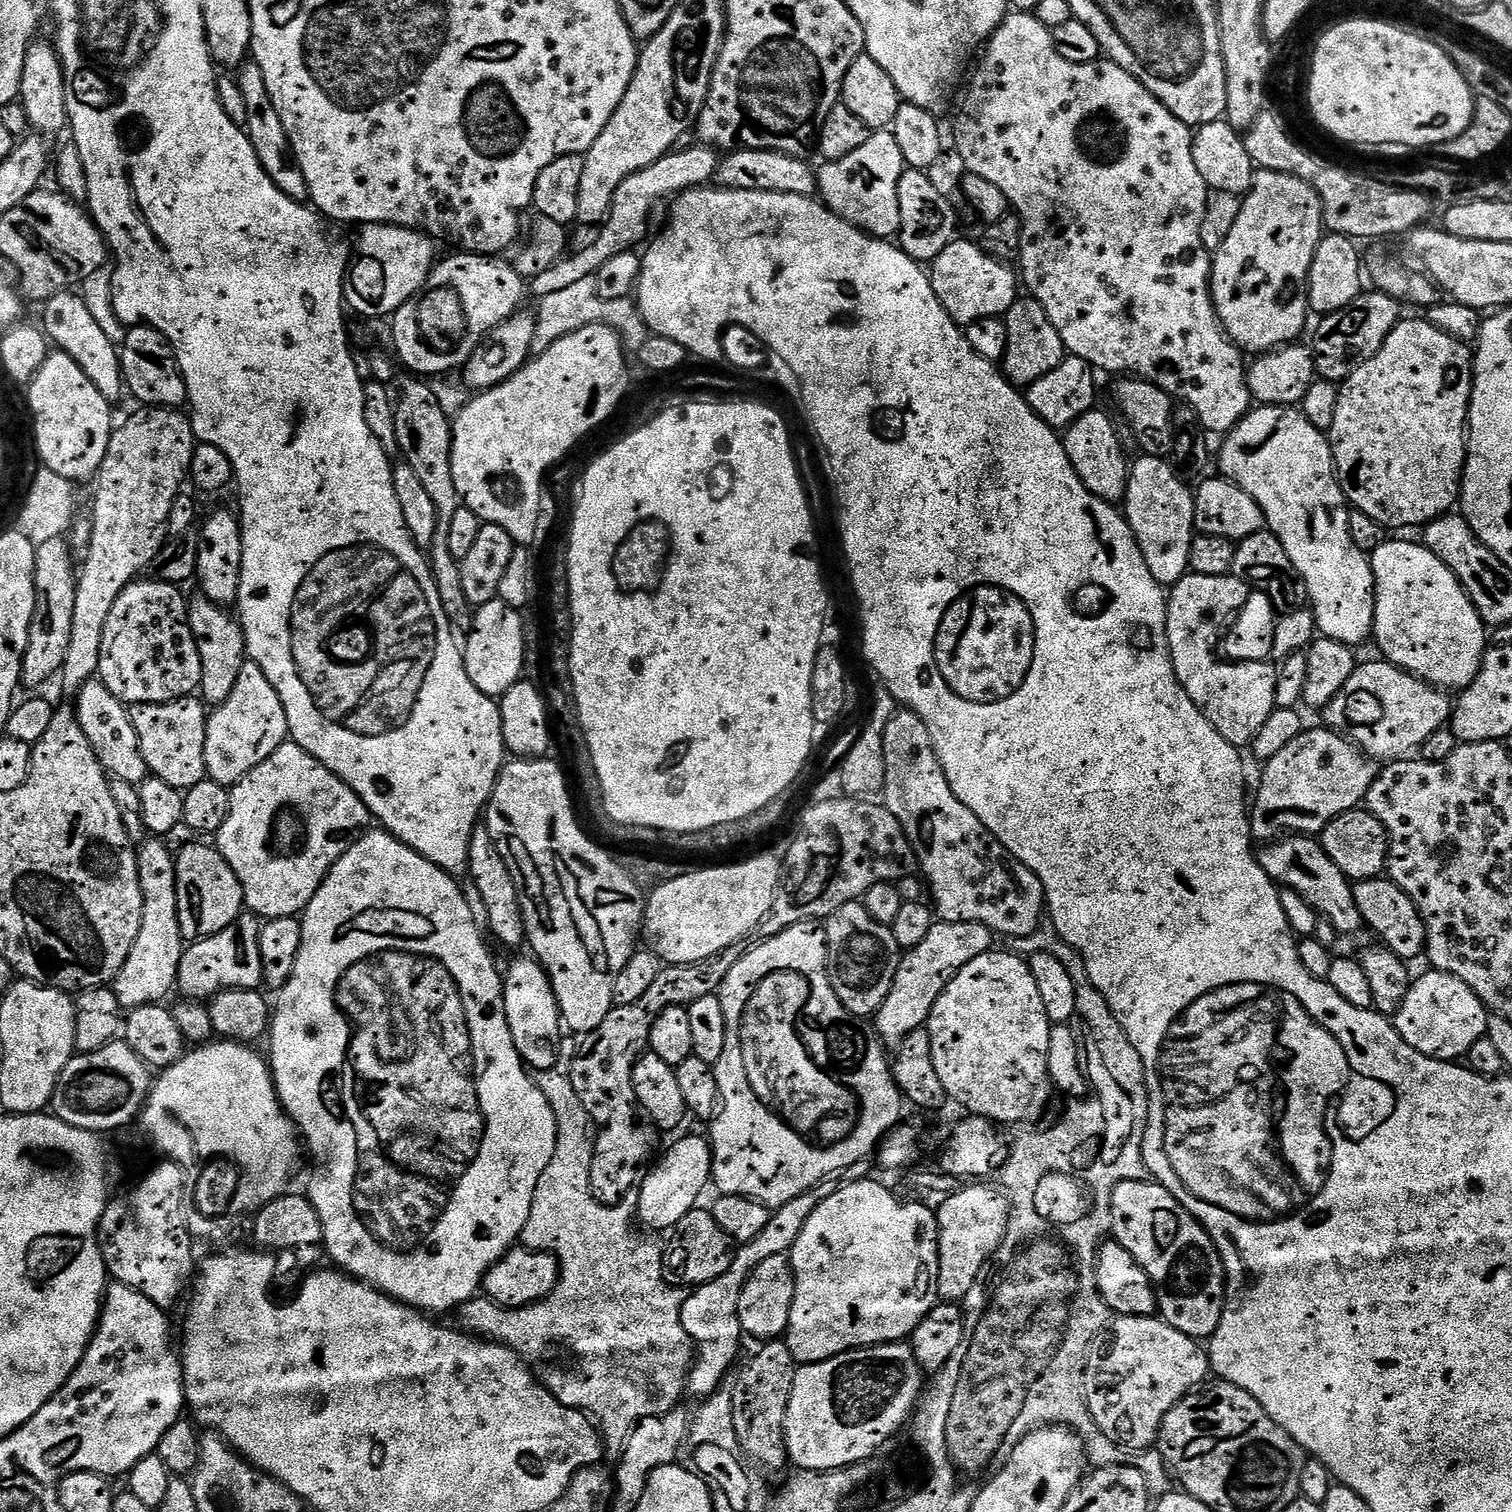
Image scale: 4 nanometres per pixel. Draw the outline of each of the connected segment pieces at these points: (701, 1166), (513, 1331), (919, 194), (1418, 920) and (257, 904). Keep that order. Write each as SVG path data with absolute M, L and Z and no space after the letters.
M688 1136L680 1139L664 1156L664 1158L645 1175L641 1181L636 1201L637 1217L650 1228L670 1230L674 1228L688 1212L699 1203L699 1196L705 1186L709 1185L712 1174L712 1150L709 1141L698 1136Z
M564 1044L560 1053L560 1061L555 1070L539 1073L535 1077L536 1084L546 1094L556 1119L556 1149L554 1158L550 1158L550 1166L538 1178L538 1186L534 1190L534 1206L530 1206L530 1218L526 1218L526 1226L522 1230L520 1240L523 1247L532 1248L536 1252L551 1252L560 1263L560 1280L555 1290L528 1308L503 1308L487 1298L467 1300L455 1309L454 1316L460 1319L459 1327L486 1340L494 1340L513 1348L525 1362L540 1360L552 1344L565 1344L576 1355L576 1364L580 1372L571 1372L568 1368L552 1368L542 1382L566 1406L584 1413L597 1425L612 1422L630 1422L632 1418L641 1418L640 1412L644 1404L636 1404L636 1390L632 1390L628 1380L642 1378L644 1368L666 1368L666 1372L680 1372L676 1382L674 1403L679 1405L686 1392L686 1381L694 1359L694 1345L682 1326L682 1306L685 1289L668 1284L664 1277L664 1252L652 1240L643 1240L632 1229L634 1208L628 1202L615 1206L600 1204L592 1196L590 1170L594 1151L594 1128L590 1123L586 1108L578 1102L578 1094L574 1094L572 1081L572 1060L576 1056L577 1045Z
M908 168L898 182L898 210L902 214L902 222L898 233L898 246L912 260L917 262L931 262L934 258L938 258L938 254L942 254L942 250L946 250L946 246L950 246L953 240L957 239L956 232L956 212L953 201L942 198L942 193L934 186L934 182L930 182L927 171L919 168Z
M1387 878L1362 880L1353 887L1352 893L1367 931L1372 931L1383 947L1389 948L1399 960L1405 962L1413 962L1425 955L1428 935L1424 919L1420 917L1418 906L1414 906L1411 898L1396 883Z
M285 742L266 758L266 762L250 770L246 778L230 789L229 796L232 797L229 800L227 797L226 815L221 819L219 832L215 833L214 844L242 886L244 908L265 921L283 916L299 917L338 858L342 858L358 834L374 820L360 795L349 784L339 780L306 749L291 742Z

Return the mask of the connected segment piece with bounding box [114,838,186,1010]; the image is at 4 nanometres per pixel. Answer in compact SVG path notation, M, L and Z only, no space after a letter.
M148 838L139 845L136 861L138 862L138 874L142 886L142 898L144 909L142 910L142 930L138 930L138 938L121 966L120 972L114 981L114 991L121 1009L145 1008L147 1004L160 1004L171 994L172 988L177 987L176 979L180 963L184 957L186 941L180 933L178 922L178 894L176 893L176 858L173 849L164 845L165 841L160 838Z

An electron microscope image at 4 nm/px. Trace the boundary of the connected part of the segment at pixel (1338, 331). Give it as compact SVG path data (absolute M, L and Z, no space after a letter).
M1379 290L1365 291L1350 306L1337 312L1329 312L1316 328L1316 337L1310 341L1312 357L1316 360L1316 371L1323 379L1333 382L1347 380L1358 366L1370 362L1374 354L1386 342L1390 330L1402 319L1401 301L1394 296L1387 296Z

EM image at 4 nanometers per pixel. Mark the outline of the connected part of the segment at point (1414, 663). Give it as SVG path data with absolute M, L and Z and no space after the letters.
M1385 539L1378 550L1371 552L1370 559L1376 583L1372 631L1374 641L1380 647L1379 655L1395 668L1425 680L1434 688L1463 690L1470 687L1490 647L1490 632L1456 575L1420 542L1411 544L1408 540Z

